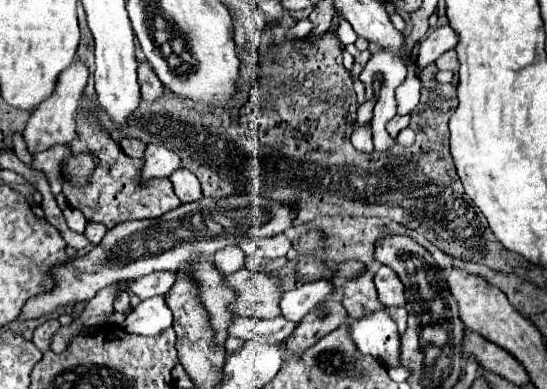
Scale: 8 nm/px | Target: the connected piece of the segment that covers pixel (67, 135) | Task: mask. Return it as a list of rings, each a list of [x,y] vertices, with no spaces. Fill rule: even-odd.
[[[84,61],[72,63],[72,67],[62,73],[62,79],[58,79],[58,87],[56,87],[54,95],[50,99],[46,99],[46,103],[42,103],[42,107],[38,107],[30,115],[30,119],[26,123],[26,129],[24,129],[24,141],[28,145],[28,153],[30,155],[46,151],[46,149],[50,149],[56,143],[66,145],[66,143],[70,143],[76,137],[74,115],[76,115],[76,109],[80,105],[86,81],[88,81],[88,69],[86,69]]]

